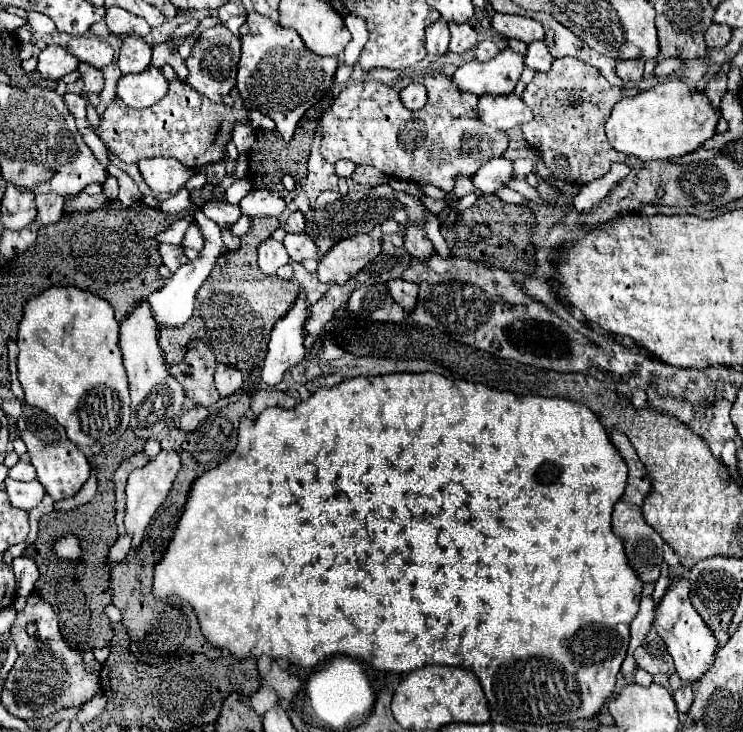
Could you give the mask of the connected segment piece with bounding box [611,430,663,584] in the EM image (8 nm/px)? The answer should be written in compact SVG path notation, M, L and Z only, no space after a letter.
M613 430L611 432L611 440L615 444L615 448L621 452L623 460L627 462L629 466L629 482L627 482L627 490L625 494L621 496L621 500L615 504L615 510L613 510L613 532L625 542L625 552L627 552L627 558L629 558L629 564L633 566L633 570L639 574L639 578L647 584L647 582L655 582L659 578L659 570L661 570L661 562L663 562L663 538L645 522L643 518L643 500L645 496L651 492L651 480L649 480L649 474L647 470L643 468L635 448L631 446L629 438L619 432L619 430Z

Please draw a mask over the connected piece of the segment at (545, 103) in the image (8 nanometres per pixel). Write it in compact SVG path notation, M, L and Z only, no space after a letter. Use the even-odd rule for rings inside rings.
M565 56L553 62L549 72L537 72L533 82L527 84L523 92L525 104L533 110L533 120L523 124L525 140L539 148L547 168L557 176L573 184L589 184L597 178L603 178L609 172L613 162L625 162L631 170L643 168L645 164L637 158L625 156L609 146L605 136L605 122L611 114L611 108L625 96L627 92L619 86L611 86L597 68L573 58ZM563 154L569 162L567 170L559 170L553 162L555 156Z

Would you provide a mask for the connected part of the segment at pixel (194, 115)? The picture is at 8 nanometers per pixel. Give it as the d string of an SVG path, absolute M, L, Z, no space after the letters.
M171 80L165 98L155 102L155 106L151 108L133 110L121 104L119 100L113 100L101 118L97 136L117 158L121 158L127 164L133 164L139 158L165 156L165 158L179 160L187 168L201 168L205 164L227 158L227 144L231 140L231 130L235 122L249 120L249 110L243 106L241 98L235 96L237 94L235 88L231 90L231 94L235 98L235 104L225 106L225 104L211 102L209 98L193 90L187 82Z

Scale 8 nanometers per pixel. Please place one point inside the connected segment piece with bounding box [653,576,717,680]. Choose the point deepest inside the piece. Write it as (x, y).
(691, 645)

